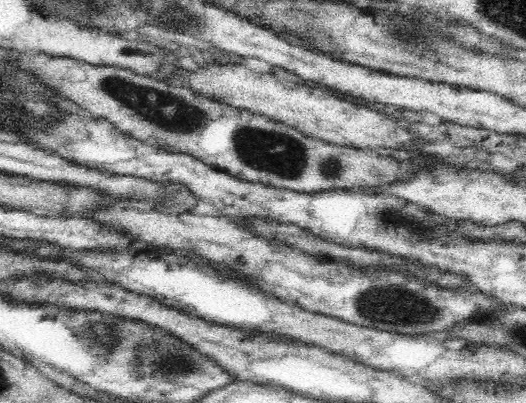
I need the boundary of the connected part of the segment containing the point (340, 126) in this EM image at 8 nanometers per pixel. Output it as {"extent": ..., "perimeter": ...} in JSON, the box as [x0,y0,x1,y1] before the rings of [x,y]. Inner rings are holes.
{"extent":[179,65,410,150],"perimeter":[[[242,65],[206,66],[198,71],[186,71],[182,68],[179,75],[180,85],[194,91],[195,94],[208,96],[211,100],[233,105],[238,109],[247,109],[252,113],[258,113],[289,125],[301,131],[308,137],[322,139],[332,145],[352,146],[356,149],[392,149],[406,150],[410,143],[410,134],[406,128],[398,126],[398,123],[376,111],[376,107],[356,107],[346,103],[324,89],[310,89],[310,87],[286,87],[280,85],[270,73],[256,73],[252,69],[246,69]]]}

